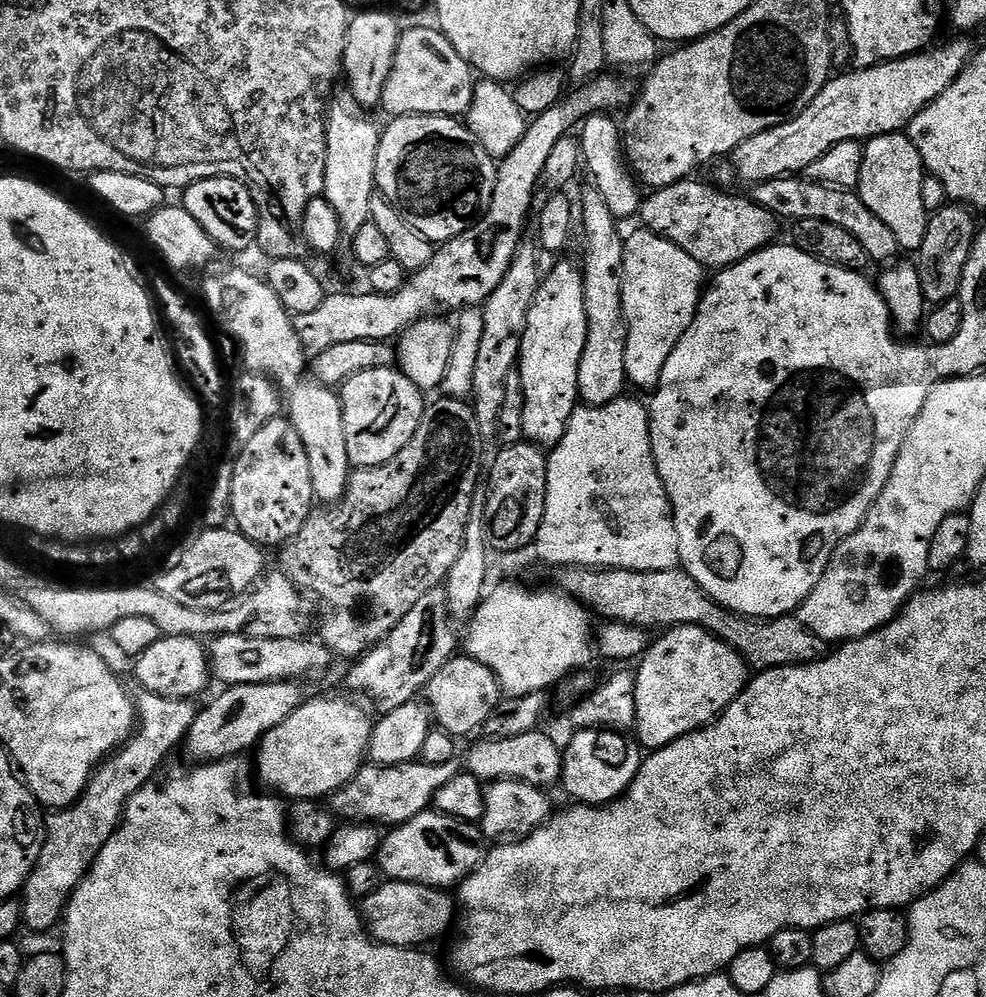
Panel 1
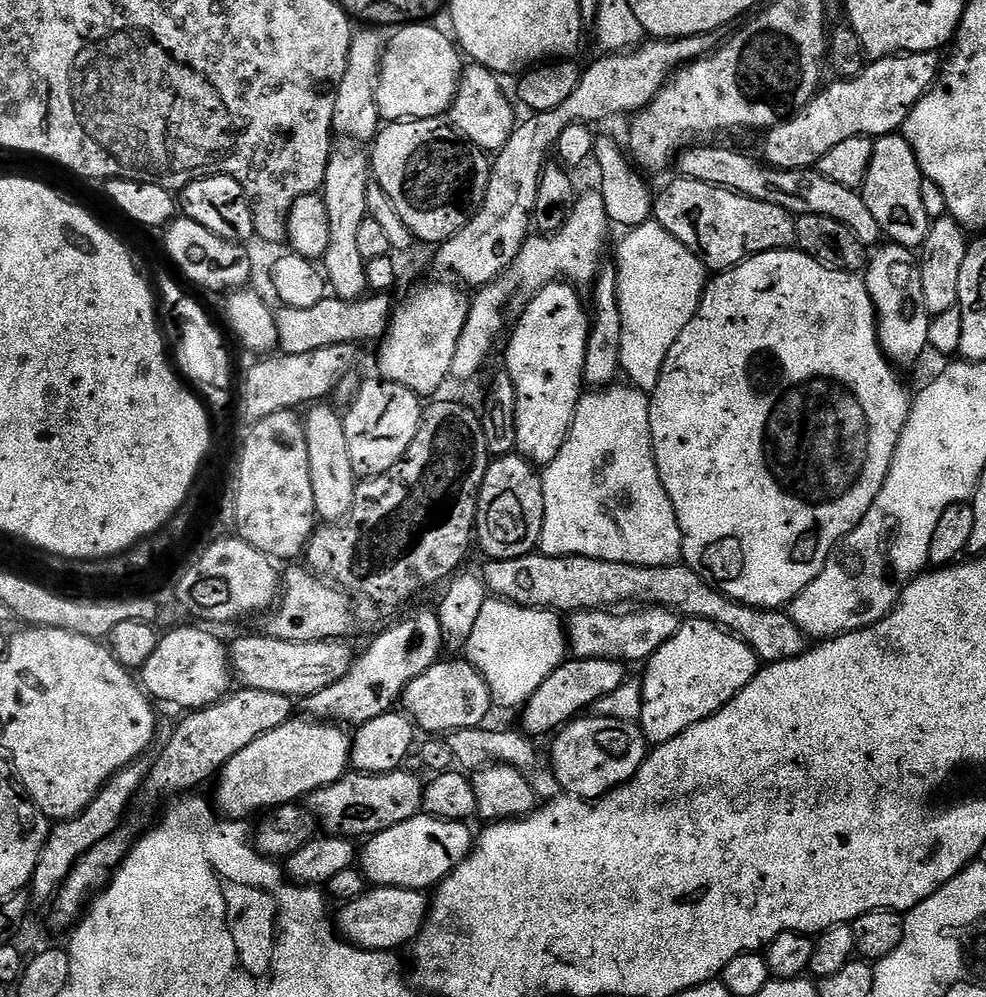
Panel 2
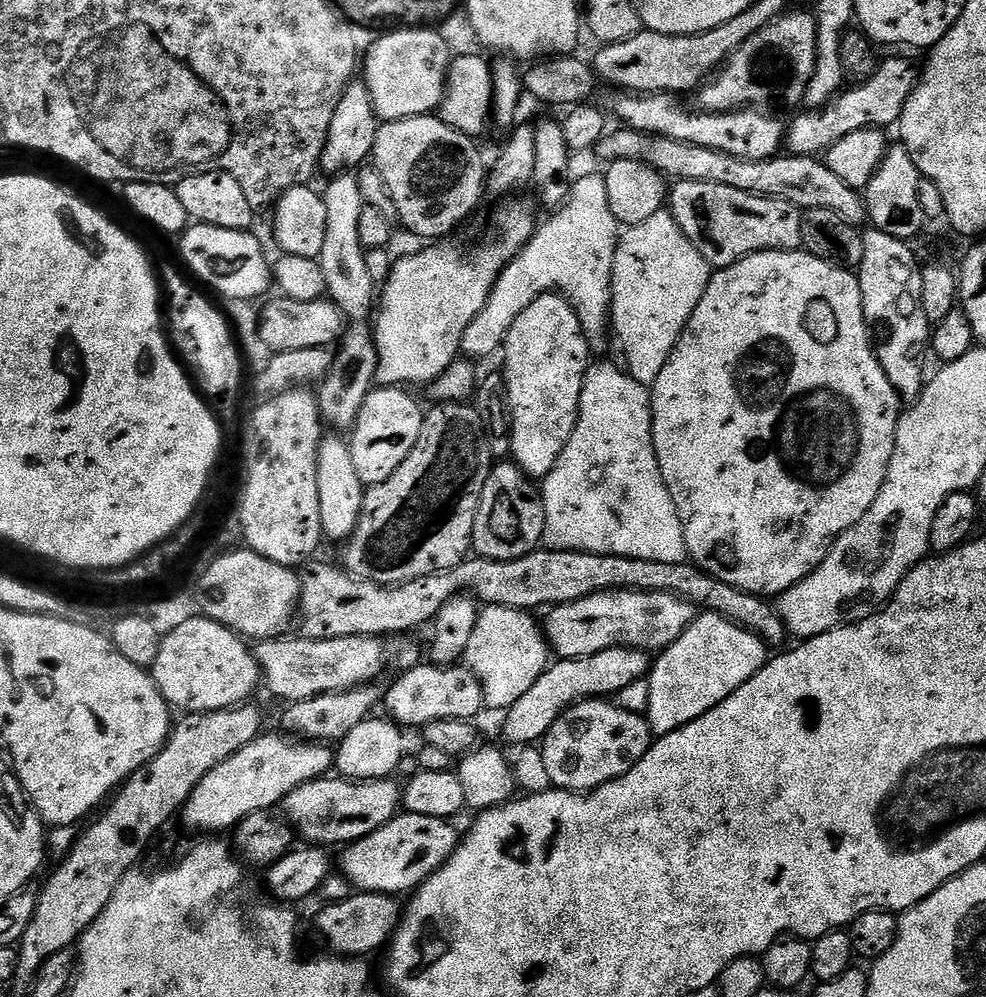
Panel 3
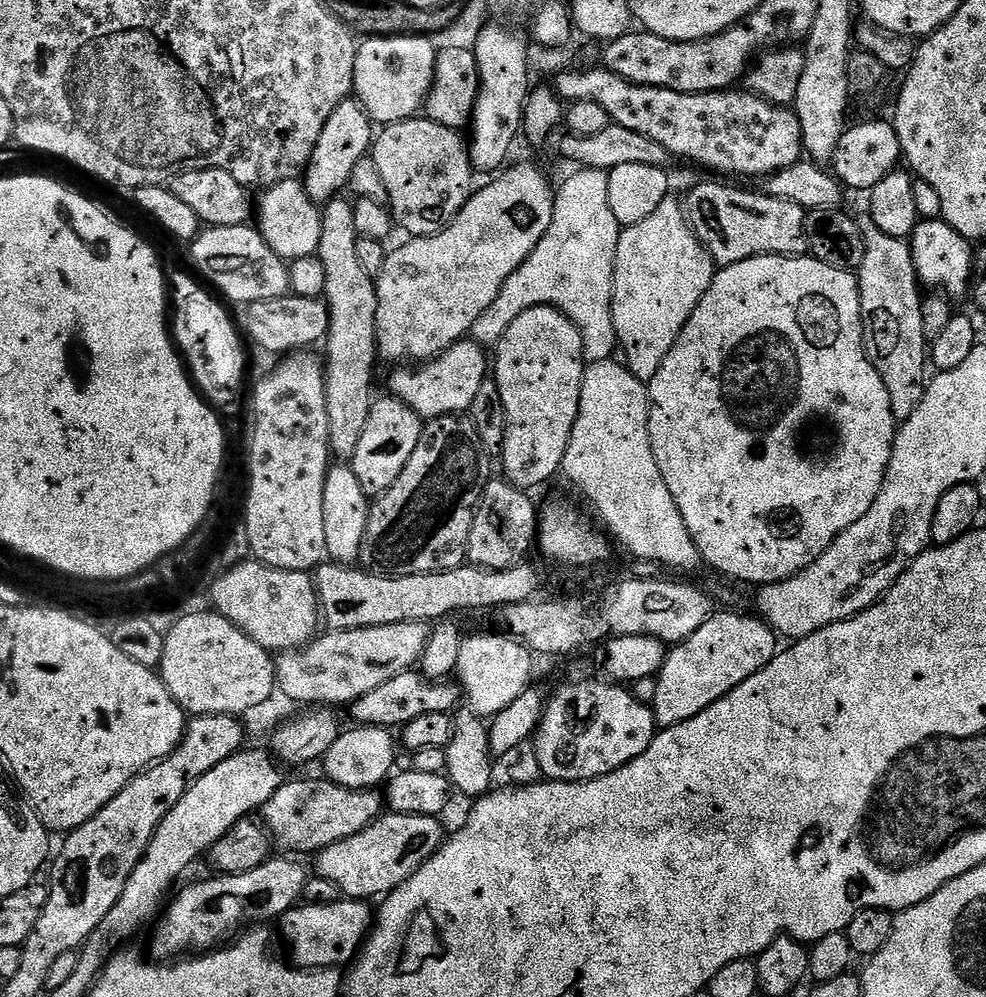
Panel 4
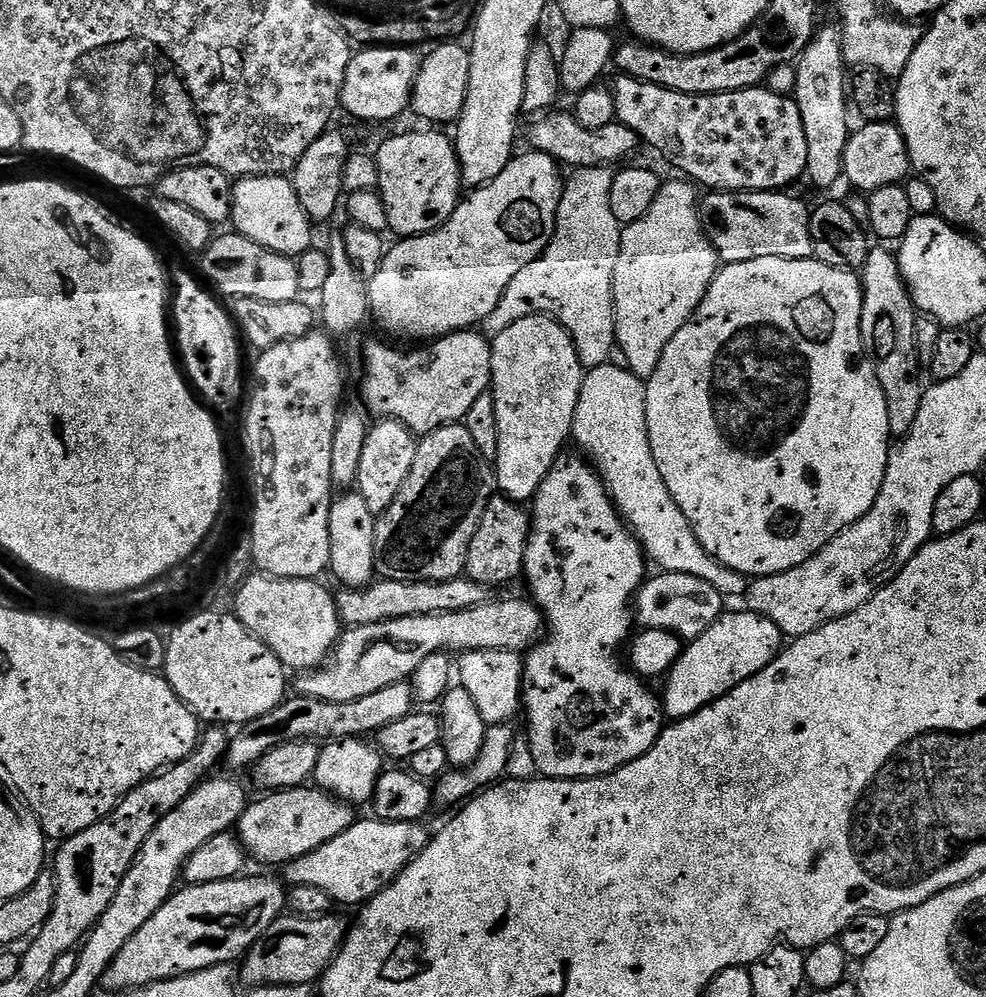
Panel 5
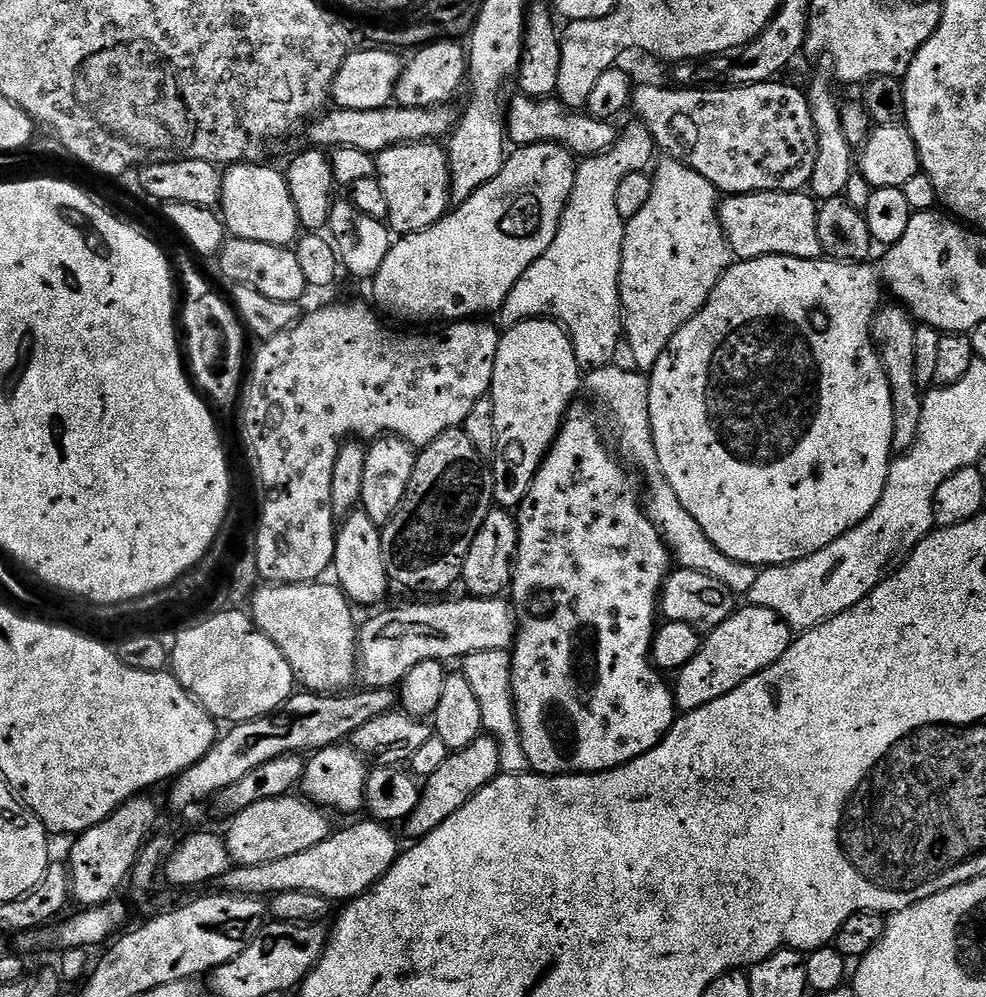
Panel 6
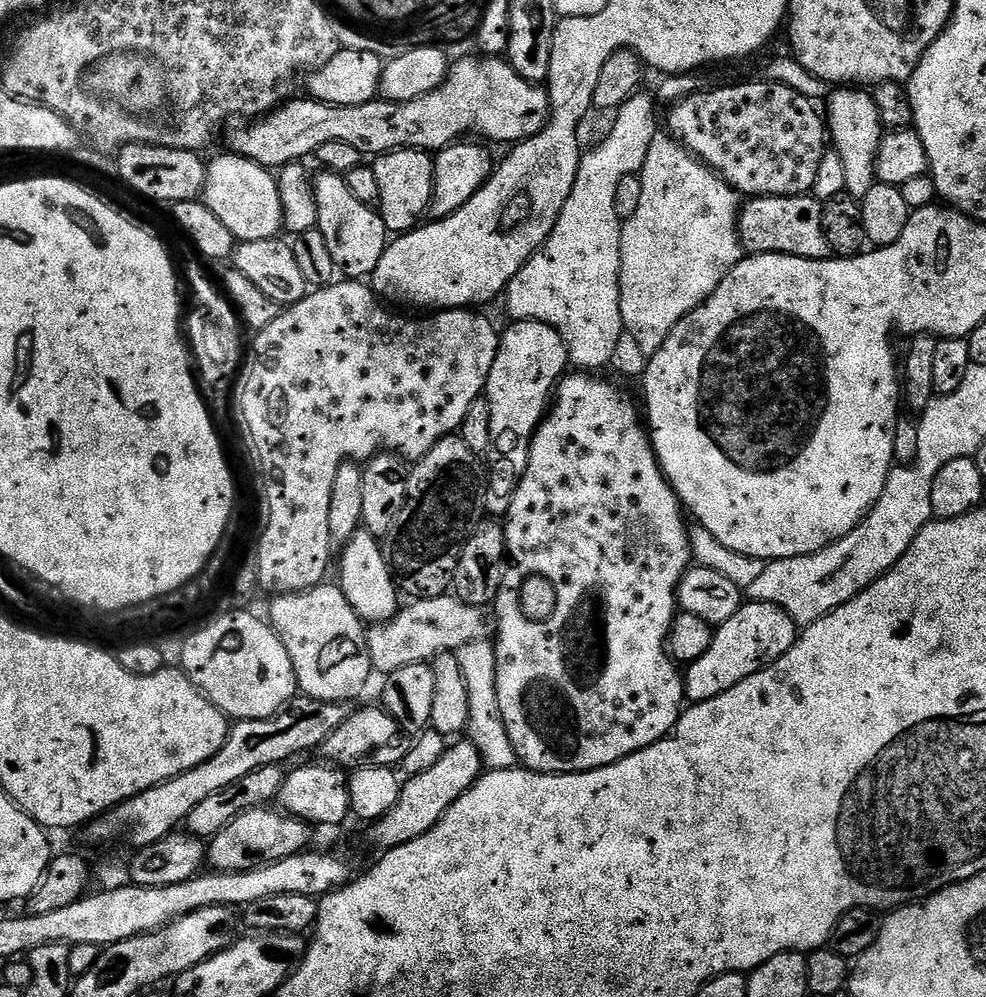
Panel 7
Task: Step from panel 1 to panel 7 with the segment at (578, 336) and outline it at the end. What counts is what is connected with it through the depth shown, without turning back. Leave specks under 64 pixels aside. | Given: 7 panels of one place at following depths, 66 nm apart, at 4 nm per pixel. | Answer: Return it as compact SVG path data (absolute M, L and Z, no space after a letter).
M521 320L503 331L484 391L490 406L491 446L486 462L486 483L482 494L485 511L492 516L507 515L512 496L529 461L533 434L544 418L557 382L569 365L564 339L546 323Z

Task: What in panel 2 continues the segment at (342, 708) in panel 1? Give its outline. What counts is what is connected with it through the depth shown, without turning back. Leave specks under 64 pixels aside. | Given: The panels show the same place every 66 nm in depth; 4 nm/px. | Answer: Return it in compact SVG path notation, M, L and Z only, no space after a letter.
M315 718L303 719L287 720L282 726L262 734L262 738L254 738L254 742L246 746L246 750L238 750L238 754L234 754L234 758L230 758L230 762L226 762L226 766L220 769L215 781L214 804L225 817L248 818L251 812L263 813L265 810L278 808L281 804L303 801L314 790L330 786L346 775L352 758L352 736L344 733L347 731L339 723L321 722Z

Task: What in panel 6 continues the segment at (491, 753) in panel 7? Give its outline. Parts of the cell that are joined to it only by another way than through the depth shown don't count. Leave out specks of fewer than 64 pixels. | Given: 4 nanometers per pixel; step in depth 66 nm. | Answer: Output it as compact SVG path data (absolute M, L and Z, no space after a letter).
M482 650L478 654L463 657L462 671L466 682L474 689L474 698L478 698L478 707L482 710L483 731L492 737L498 746L500 771L504 774L524 774L530 765L526 750L522 750L520 728L516 725L516 708L512 703L511 657L507 651Z

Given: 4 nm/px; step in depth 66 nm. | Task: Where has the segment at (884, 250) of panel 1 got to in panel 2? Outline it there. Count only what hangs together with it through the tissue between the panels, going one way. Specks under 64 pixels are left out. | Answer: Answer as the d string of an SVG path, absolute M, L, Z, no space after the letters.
M699 144L685 147L675 157L674 168L680 171L677 173L683 179L706 182L715 188L725 188L755 200L782 206L795 217L806 214L829 216L834 218L834 222L842 222L842 226L850 226L850 230L854 230L854 234L858 234L858 238L866 246L881 243L882 233L878 221L874 219L874 214L870 214L863 195L857 189L838 186L838 182L830 182L830 178L823 176L816 168L774 168L761 162L757 157L756 161L754 157L747 156L736 148L723 148L720 144Z

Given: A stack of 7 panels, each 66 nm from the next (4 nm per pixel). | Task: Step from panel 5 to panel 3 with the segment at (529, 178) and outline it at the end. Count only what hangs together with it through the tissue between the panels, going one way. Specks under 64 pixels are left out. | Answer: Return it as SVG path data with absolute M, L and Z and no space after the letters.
M508 198L496 212L492 224L496 229L492 232L488 244L476 248L473 252L463 252L460 248L448 244L452 242L436 242L424 246L421 252L413 256L404 256L395 261L388 281L382 286L378 296L378 307L374 312L374 335L376 337L376 353L380 361L376 367L375 383L380 386L412 386L408 384L431 385L433 380L461 355L460 343L462 334L466 334L466 326L478 318L478 310L486 306L486 298L490 298L490 290L494 282L502 274L502 270L530 242L537 230L537 209L533 201L524 198Z

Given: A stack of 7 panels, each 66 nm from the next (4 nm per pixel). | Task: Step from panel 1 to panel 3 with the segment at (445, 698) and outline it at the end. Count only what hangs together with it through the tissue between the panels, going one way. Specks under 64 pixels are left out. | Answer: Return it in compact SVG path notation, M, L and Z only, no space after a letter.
M431 662L417 663L415 668L409 668L399 673L401 676L393 682L382 696L382 708L401 729L423 729L424 725L439 720L475 721L480 711L485 711L486 705L482 686L478 678L467 666L441 668Z

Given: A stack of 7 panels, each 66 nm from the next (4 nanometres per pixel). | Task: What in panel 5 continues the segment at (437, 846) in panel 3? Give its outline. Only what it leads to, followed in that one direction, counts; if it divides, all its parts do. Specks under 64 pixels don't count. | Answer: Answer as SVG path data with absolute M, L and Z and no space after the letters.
M375 818L357 819L356 823L350 826L350 830L342 830L338 838L330 838L330 842L318 846L318 850L310 850L310 854L302 854L302 858L283 865L283 879L292 886L318 886L320 890L326 890L326 894L330 894L337 905L363 906L374 899L386 886L390 886L394 878L402 874L404 867L414 858L418 858L422 850L426 850L430 832L427 832L424 826L420 822L411 824L410 822L390 822Z

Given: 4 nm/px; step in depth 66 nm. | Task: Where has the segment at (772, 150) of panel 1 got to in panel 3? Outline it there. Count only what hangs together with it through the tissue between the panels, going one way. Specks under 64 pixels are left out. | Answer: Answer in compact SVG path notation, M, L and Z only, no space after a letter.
M908 60L879 61L876 72L865 84L857 84L841 91L823 108L817 111L804 110L800 117L786 128L786 148L794 156L815 156L827 153L834 142L842 142L846 134L867 128L887 129L887 124L895 125L902 110L916 88L918 68Z

